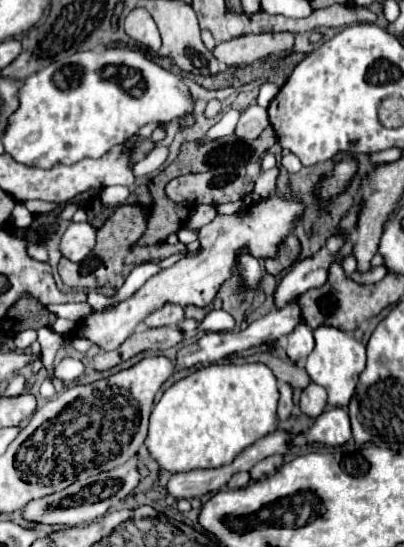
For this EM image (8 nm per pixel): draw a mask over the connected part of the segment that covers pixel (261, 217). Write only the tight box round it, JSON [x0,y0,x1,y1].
[74,196,304,350]

